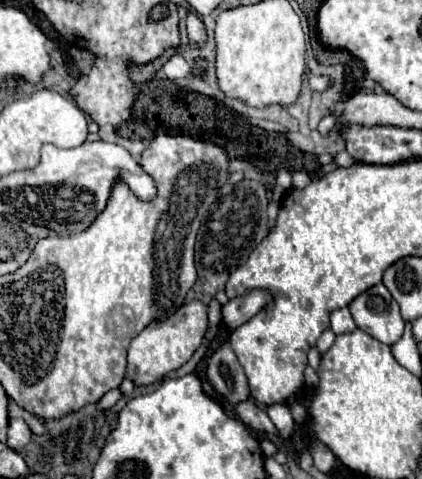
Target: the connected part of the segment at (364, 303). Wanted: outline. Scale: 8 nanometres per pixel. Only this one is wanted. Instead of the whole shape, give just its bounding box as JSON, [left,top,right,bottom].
[350,282,406,344]

